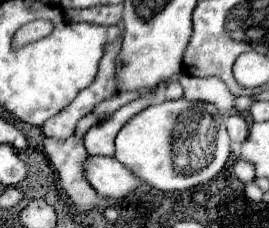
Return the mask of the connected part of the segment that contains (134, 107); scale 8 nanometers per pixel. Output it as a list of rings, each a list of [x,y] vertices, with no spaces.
[[[146,94],[136,98],[134,102],[122,106],[114,114],[110,114],[100,124],[92,126],[84,136],[84,146],[90,156],[114,156],[114,138],[124,122],[128,122],[132,116],[136,116],[140,110],[144,110],[152,102],[154,94]]]

